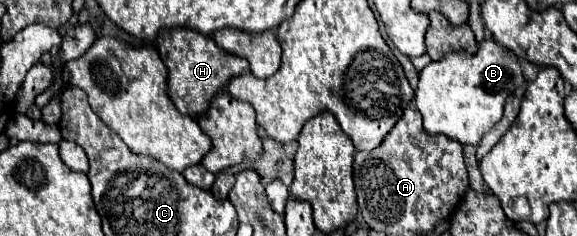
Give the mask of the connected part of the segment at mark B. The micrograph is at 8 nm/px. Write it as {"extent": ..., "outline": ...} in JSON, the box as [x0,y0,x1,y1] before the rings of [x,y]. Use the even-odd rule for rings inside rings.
{"extent":[415,41,523,145],"outline":[[[497,41],[479,43],[475,55],[451,53],[443,61],[431,61],[419,73],[415,107],[423,115],[423,127],[429,135],[447,135],[461,145],[479,145],[503,115],[503,105],[511,89],[523,83],[519,59]]]}

